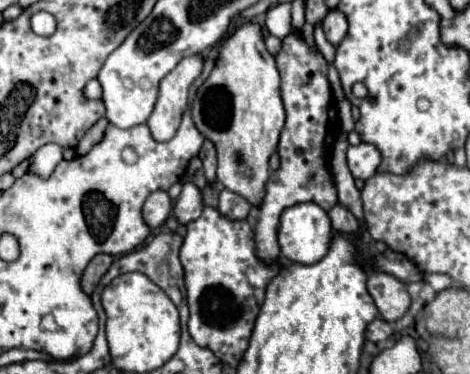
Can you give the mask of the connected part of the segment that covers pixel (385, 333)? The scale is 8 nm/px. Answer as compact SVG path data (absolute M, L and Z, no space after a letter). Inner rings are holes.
M376 317L376 319L374 319L372 323L368 323L368 327L366 327L366 339L372 341L372 343L386 341L388 337L392 337L392 333L394 333L392 325L390 325L388 321L380 319L380 317Z

